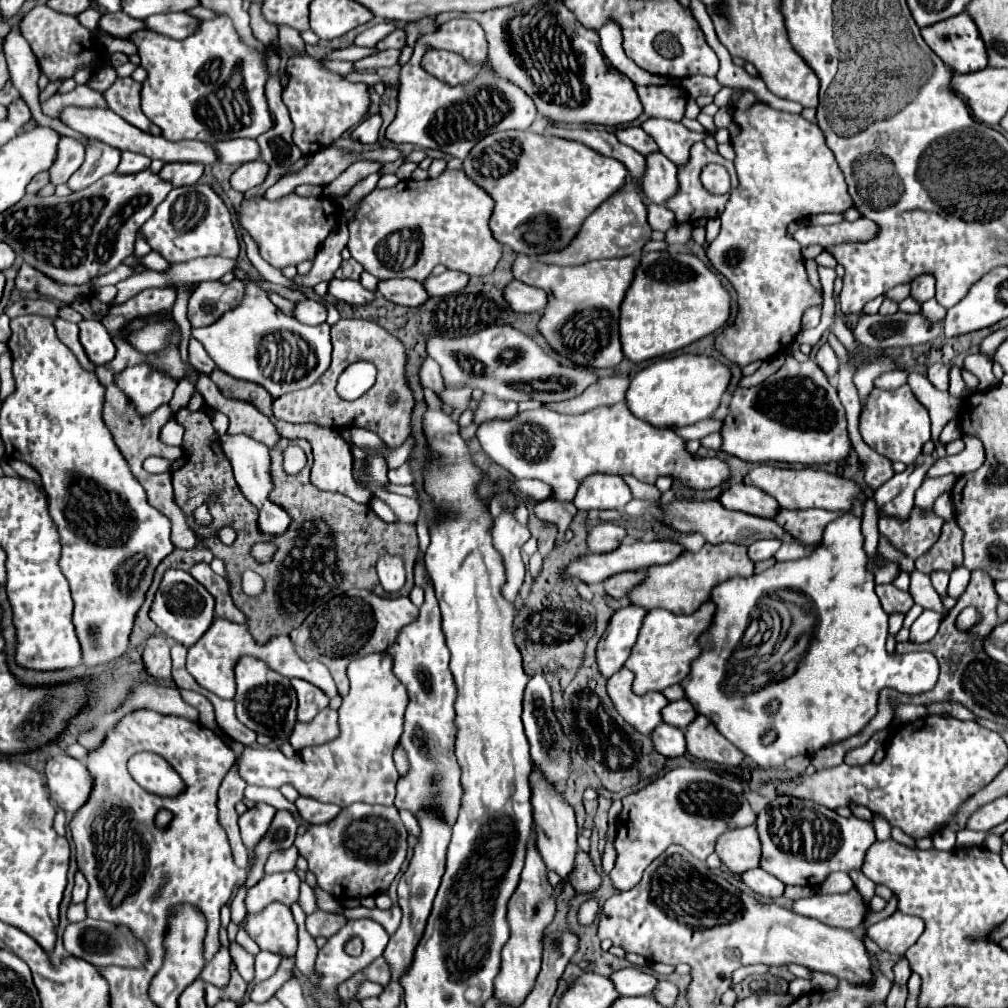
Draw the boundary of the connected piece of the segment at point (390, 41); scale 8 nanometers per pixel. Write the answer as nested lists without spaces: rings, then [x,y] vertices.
[[[396,29],[387,37],[376,44],[376,48],[386,50],[388,48],[401,49],[406,45],[406,34],[402,29]]]

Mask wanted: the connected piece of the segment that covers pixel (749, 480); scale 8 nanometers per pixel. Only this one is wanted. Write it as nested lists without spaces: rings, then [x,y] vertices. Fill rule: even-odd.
[[[761,464],[745,474],[743,484],[761,488],[763,492],[771,494],[781,504],[781,508],[823,508],[823,510],[851,512],[853,498],[855,496],[863,498],[861,488],[853,480],[845,480],[839,474],[815,470],[815,468],[793,470],[793,468],[775,468],[775,466]]]

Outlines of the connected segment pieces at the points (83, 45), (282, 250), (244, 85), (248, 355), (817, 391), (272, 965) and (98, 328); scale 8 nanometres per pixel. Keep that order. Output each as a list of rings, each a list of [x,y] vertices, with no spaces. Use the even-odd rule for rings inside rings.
[[[39,4],[25,14],[25,18],[21,22],[21,34],[29,42],[31,52],[37,58],[39,72],[45,74],[49,78],[49,82],[65,82],[65,80],[73,78],[73,74],[79,68],[89,68],[89,70],[97,72],[103,64],[103,52],[93,42],[91,30],[81,26],[75,16],[61,14],[53,8],[49,8],[47,4]]]
[[[293,192],[275,202],[269,202],[263,196],[243,200],[239,212],[241,212],[241,224],[259,244],[261,256],[271,266],[283,268],[283,266],[297,266],[307,258],[315,258],[325,238],[335,230],[339,210],[337,210],[337,202],[333,202],[327,196],[305,198]]]
[[[227,16],[201,22],[199,34],[185,40],[173,40],[151,30],[139,30],[131,40],[139,46],[141,66],[149,74],[141,90],[141,108],[163,130],[167,140],[201,140],[211,144],[231,138],[257,138],[271,128],[263,58],[239,40]],[[215,100],[227,116],[225,126],[213,108]]]
[[[253,282],[245,284],[247,292],[243,302],[225,312],[225,316],[215,324],[193,330],[193,338],[205,346],[219,370],[233,378],[261,384],[273,398],[313,386],[331,362],[329,324],[301,324],[299,320],[285,316],[269,300],[267,292],[257,288]]]
[[[787,356],[785,364],[759,386],[737,388],[733,392],[733,398],[729,402],[729,414],[723,420],[721,436],[723,436],[723,444],[721,444],[723,452],[755,464],[787,462],[787,464],[813,466],[813,464],[841,462],[849,454],[845,408],[839,402],[837,390],[829,384],[825,372],[813,360],[797,362],[791,356]]]
[[[259,952],[255,956],[255,980],[253,982],[261,982],[269,976],[275,974],[275,970],[279,968],[281,956],[273,954],[273,952]]]
[[[81,320],[79,322],[79,340],[85,348],[85,354],[95,366],[107,364],[115,358],[115,344],[107,328],[99,320]]]

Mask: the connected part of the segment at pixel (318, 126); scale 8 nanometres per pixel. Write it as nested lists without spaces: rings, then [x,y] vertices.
[[[295,54],[289,58],[287,76],[289,82],[283,90],[283,102],[295,126],[293,142],[305,156],[329,146],[349,126],[361,122],[369,108],[369,90],[365,84],[353,84],[341,74],[325,70],[325,66],[309,54]]]

